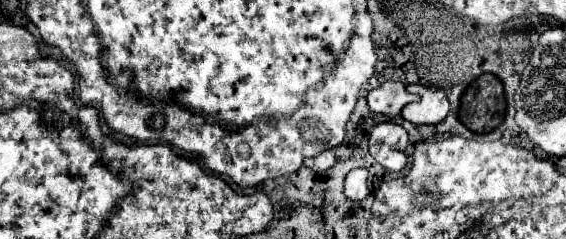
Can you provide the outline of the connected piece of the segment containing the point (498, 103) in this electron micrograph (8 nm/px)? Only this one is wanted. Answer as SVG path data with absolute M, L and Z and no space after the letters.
M481 74L461 96L459 120L471 132L491 132L505 118L503 84L495 74Z

